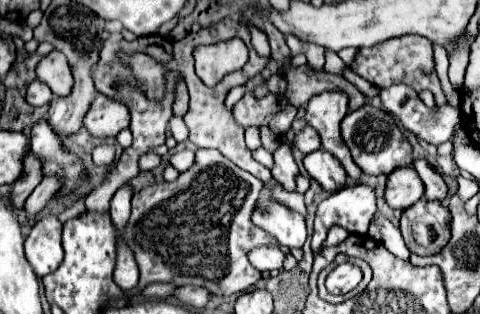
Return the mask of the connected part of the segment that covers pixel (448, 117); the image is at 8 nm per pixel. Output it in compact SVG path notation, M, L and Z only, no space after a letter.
M395 84L381 90L379 98L383 102L383 108L397 116L409 132L435 146L447 142L451 128L461 122L461 116L457 118L455 108L441 106L431 110L421 102L417 92L405 84Z

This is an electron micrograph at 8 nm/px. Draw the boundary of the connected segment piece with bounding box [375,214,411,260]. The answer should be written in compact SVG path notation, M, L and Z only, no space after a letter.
M377 214L377 216L375 216L375 222L377 222L377 228L379 228L379 232L381 232L381 242L383 242L383 246L385 246L391 254L395 254L397 258L409 260L411 252L407 250L403 238L401 238L399 228L395 228L383 214Z

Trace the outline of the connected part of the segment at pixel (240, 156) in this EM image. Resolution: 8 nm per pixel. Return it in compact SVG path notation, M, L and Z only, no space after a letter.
M225 18L225 20L217 22L217 26L211 26L209 30L211 30L211 42L215 42L215 40L227 40L227 38L247 38L247 46L249 46L249 52L251 52L251 60L247 62L247 66L245 66L243 70L233 72L231 76L225 76L225 78L219 82L219 86L207 88L207 86L199 80L199 76L195 74L195 70L193 70L193 56L191 56L191 52L193 52L195 46L205 44L201 32L191 32L191 34L187 34L185 38L181 38L181 40L177 40L177 42L173 44L173 48L175 48L175 58L169 62L169 68L171 68L171 70L179 70L179 72L183 74L183 78L185 78L185 82L187 82L187 88L189 88L189 96L191 96L191 100L189 100L189 112L183 116L183 120L185 120L185 124L187 124L187 128L189 128L189 140L191 140L193 144L197 144L199 148L215 148L215 150L219 150L225 158L229 158L229 160L231 160L233 164L237 164L241 170L247 170L247 172L251 172L253 176L261 178L263 182L269 182L269 180L273 180L271 172L269 172L265 166L261 166L261 164L251 156L251 150L245 146L245 140L243 140L243 128L239 128L239 126L235 124L233 116L231 116L231 114L225 110L225 106L223 106L223 100L225 100L227 92L229 92L231 88L235 88L235 86L245 84L245 82L251 80L255 74L259 74L259 72L267 66L269 58L257 56L257 52L255 52L253 46L251 46L251 38L249 38L247 26L243 26L243 24L239 24L239 22L231 20L231 18Z

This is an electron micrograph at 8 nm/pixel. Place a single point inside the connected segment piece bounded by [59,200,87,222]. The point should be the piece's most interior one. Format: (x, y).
(77, 208)

